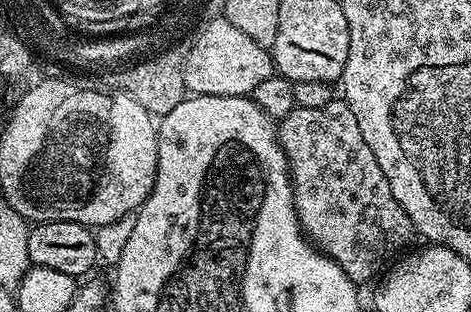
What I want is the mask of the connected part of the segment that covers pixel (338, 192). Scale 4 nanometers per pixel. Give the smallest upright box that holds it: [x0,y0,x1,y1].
[276,100,416,284]

